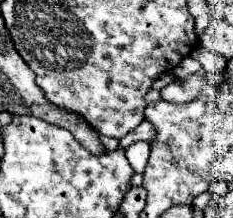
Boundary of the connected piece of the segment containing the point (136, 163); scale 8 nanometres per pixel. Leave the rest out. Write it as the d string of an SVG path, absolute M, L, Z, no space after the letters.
M138 141L138 143L130 145L130 147L126 149L126 157L128 157L132 169L134 169L136 173L142 173L142 171L146 169L148 159L150 159L150 143Z

